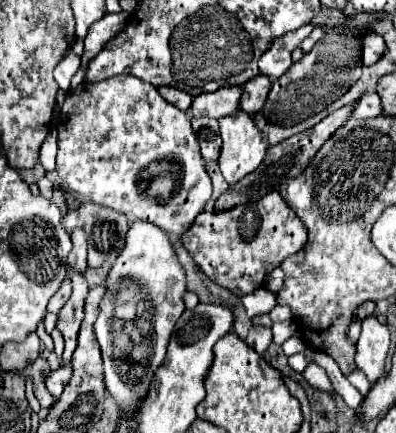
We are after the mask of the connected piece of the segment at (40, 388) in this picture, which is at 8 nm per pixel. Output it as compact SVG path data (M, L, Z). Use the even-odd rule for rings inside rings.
M38 355L36 361L28 363L28 367L20 373L24 379L32 379L34 383L34 395L40 401L42 407L50 407L54 403L54 397L50 395L50 391L46 389L46 377L52 373L50 363Z

